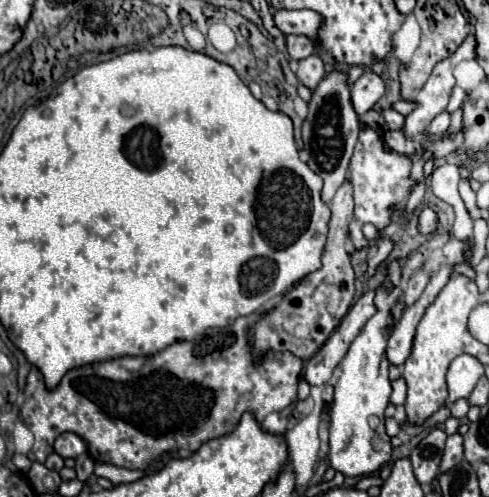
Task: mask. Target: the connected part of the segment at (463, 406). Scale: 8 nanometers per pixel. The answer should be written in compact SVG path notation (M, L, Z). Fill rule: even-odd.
M465 398L461 400L455 400L455 402L449 402L449 410L451 410L451 416L457 418L457 420L463 420L467 416L467 410L469 410L469 402Z

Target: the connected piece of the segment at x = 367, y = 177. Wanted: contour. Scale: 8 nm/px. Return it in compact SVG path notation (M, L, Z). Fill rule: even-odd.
M363 128L359 132L359 142L355 144L353 158L351 158L351 182L353 182L353 194L355 194L355 214L349 224L349 234L355 244L355 248L365 248L377 244L377 240L369 242L363 236L363 224L371 222L377 230L383 230L389 224L391 206L403 208L411 190L415 188L415 182L409 178L411 172L411 160L397 152L387 152L383 148L383 138L373 128Z

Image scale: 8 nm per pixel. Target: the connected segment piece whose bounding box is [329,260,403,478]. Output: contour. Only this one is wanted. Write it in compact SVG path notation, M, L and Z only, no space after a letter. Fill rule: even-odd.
M389 260L385 266L385 280L383 280L383 284L379 284L375 288L377 312L375 312L375 316L371 316L367 320L361 334L349 346L345 358L341 360L343 374L335 384L335 398L333 398L333 406L329 412L329 420L331 420L329 460L335 470L339 470L351 478L373 474L391 458L391 442L389 442L389 436L387 436L385 424L383 424L385 422L383 412L385 412L385 408L389 404L389 396L391 396L389 360L385 358L385 348L387 348L387 340L391 336L391 324L393 324L391 308L403 294L399 280L401 280L401 262ZM387 284L391 284L393 288L387 290ZM371 414L379 418L377 428L371 428L367 422L367 418Z

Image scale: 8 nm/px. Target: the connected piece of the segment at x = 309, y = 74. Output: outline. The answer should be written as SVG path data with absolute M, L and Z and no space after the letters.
M317 54L313 56L307 56L305 60L299 62L299 68L297 68L297 78L303 86L307 86L309 90L315 90L317 84L325 78L325 68L323 68L323 62Z

